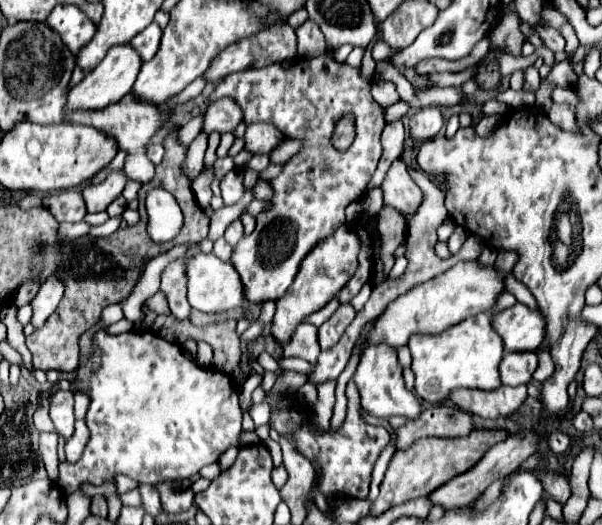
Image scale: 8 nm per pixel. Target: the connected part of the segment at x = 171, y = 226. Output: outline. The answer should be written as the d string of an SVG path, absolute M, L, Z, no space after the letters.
M151 189L147 193L147 215L149 215L149 235L153 241L171 241L183 225L181 209L165 189Z

